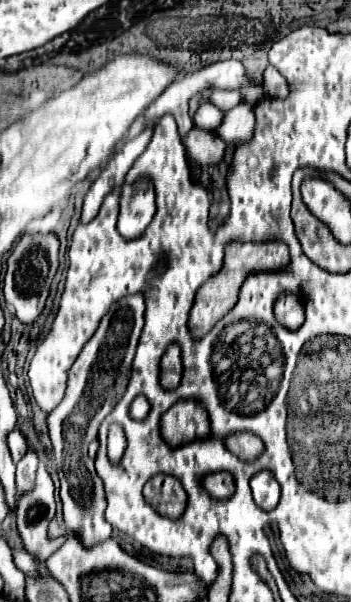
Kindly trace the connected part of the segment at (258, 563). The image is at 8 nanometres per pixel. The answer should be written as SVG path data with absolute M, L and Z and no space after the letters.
M253 556L253 568L259 572L261 578L265 578L269 584L273 584L273 576L267 570L267 564L265 564L265 558L263 556Z

